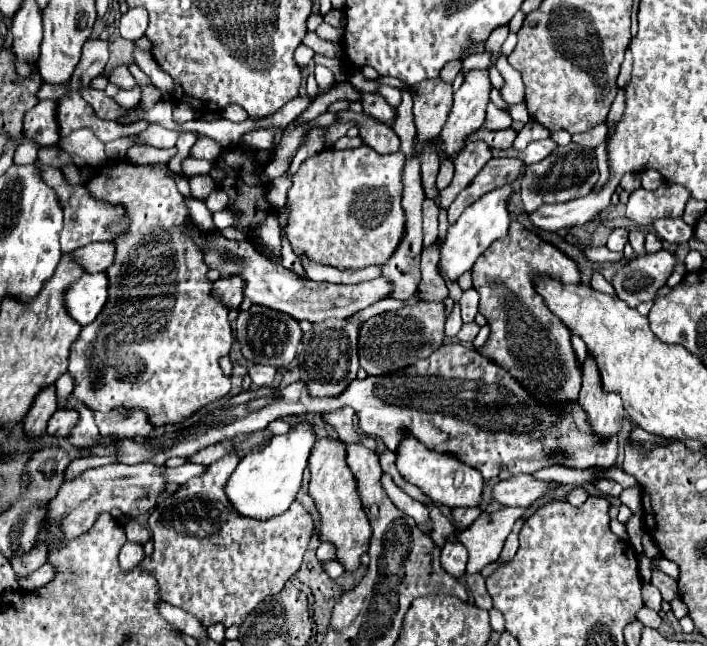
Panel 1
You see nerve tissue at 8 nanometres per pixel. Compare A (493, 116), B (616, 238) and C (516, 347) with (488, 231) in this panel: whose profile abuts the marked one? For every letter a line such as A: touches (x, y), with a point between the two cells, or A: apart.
A: apart
B: apart
C: touches (490, 244)

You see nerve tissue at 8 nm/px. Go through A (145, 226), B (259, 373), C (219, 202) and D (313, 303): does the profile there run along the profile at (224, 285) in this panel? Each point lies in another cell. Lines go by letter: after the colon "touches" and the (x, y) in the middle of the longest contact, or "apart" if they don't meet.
A: touches (217, 298)
B: apart
C: apart
D: touches (240, 278)

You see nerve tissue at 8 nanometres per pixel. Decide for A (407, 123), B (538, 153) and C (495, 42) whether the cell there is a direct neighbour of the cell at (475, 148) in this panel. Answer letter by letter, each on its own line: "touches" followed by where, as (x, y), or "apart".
A: apart
B: apart
C: apart

